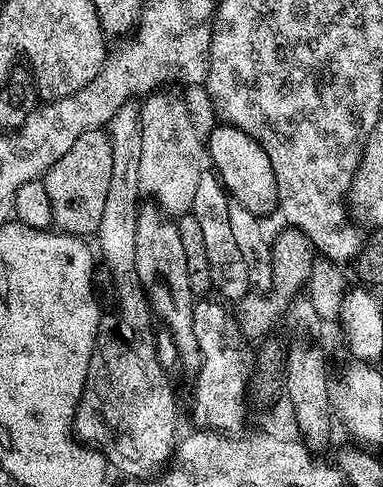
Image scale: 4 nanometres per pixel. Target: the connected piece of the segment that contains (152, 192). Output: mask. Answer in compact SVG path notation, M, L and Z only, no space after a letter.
M152 92L142 99L140 120L142 131L142 155L140 188L153 200L164 214L182 216L191 213L193 196L197 192L197 180L205 172L203 142L199 130L187 111L187 106L171 94Z

